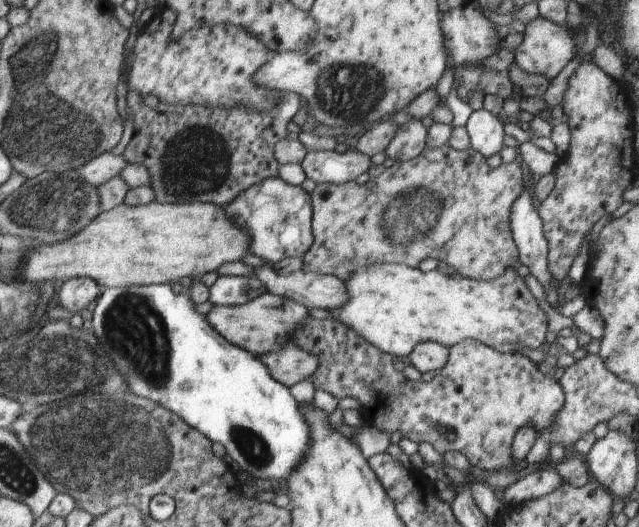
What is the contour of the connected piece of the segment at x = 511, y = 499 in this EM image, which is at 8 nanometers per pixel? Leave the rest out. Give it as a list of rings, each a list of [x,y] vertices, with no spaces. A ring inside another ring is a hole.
[[[552,468],[526,474],[502,491],[502,504],[509,507],[522,505],[528,500],[553,492],[561,486],[561,481],[557,471]]]

